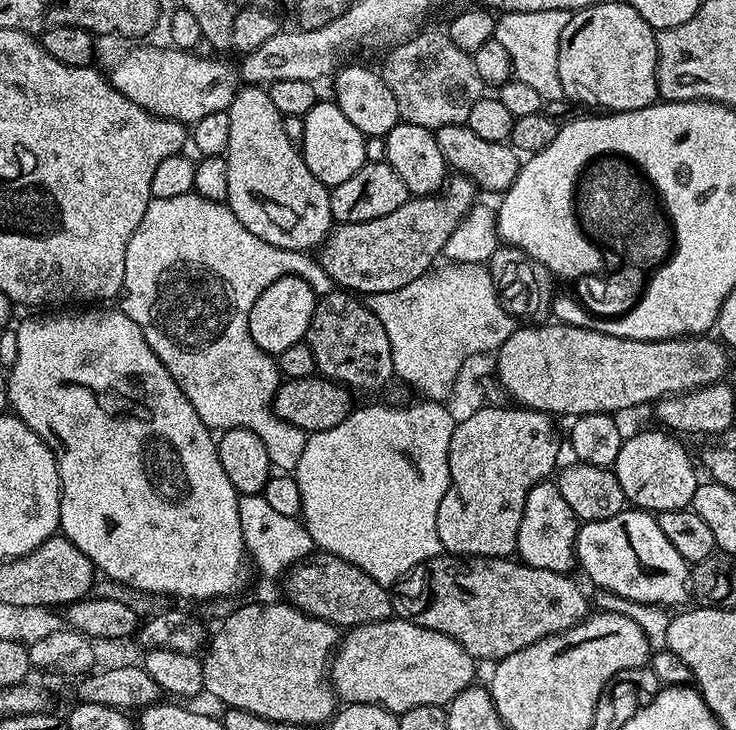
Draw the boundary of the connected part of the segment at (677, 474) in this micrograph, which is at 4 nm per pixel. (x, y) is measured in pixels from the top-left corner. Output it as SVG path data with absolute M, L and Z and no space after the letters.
M669 431L636 432L624 441L614 471L624 491L624 499L629 505L643 511L659 514L688 508L694 498L698 483L696 468L688 457L688 452L679 444L677 437Z

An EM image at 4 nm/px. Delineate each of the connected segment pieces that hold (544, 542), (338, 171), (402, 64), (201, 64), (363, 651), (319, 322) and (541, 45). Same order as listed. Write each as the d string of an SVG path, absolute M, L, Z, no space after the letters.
M543 480L532 487L526 498L526 510L522 510L522 522L518 526L515 555L531 568L571 573L571 568L577 567L576 535L580 526L581 521L577 520L574 510L570 510L566 498L562 498L559 483Z
M321 99L304 116L302 155L310 174L323 184L335 186L358 174L360 167L366 163L365 139L358 126L354 126L354 122L350 122L350 118L346 118L331 99Z
M421 30L408 40L387 49L382 75L390 94L398 101L398 114L405 124L426 126L433 130L442 126L467 124L474 102L486 95L486 86L474 70L469 53L458 50L450 42L447 31Z
M167 46L168 48L136 48L129 56L124 56L116 65L113 66L112 72L110 71L110 79L112 85L116 87L122 94L126 94L126 98L130 98L130 102L134 102L138 106L142 106L147 112L153 112L156 116L165 116L171 120L178 120L185 126L196 125L200 119L206 117L208 114L215 114L216 112L227 112L230 102L234 102L236 93L241 87L242 81L240 76L228 64L223 64L222 61L216 60L220 58L209 58L206 56L198 56L195 51L177 48L175 46Z
M389 618L347 629L330 661L330 679L336 695L344 704L377 704L397 714L414 710L414 706L447 706L462 690L473 687L477 661L454 638L426 630L409 620Z
M347 290L325 292L317 299L306 343L310 346L310 354L314 354L317 373L353 393L376 392L397 375L386 326L378 322L359 295Z
M566 10L505 12L497 17L493 39L501 42L510 56L513 77L528 83L545 102L565 97L558 77L558 46L571 17Z

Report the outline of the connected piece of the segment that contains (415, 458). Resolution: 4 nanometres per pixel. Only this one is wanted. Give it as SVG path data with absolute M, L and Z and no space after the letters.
M420 402L424 404L408 404L405 408L391 408L388 404L372 404L369 408L353 407L352 411L338 426L330 426L330 430L311 433L304 441L302 458L298 458L295 478L298 482L298 494L302 494L302 521L308 528L310 538L320 552L329 552L332 556L342 558L358 570L366 570L370 578L374 578L382 585L392 586L403 578L414 566L427 560L433 560L441 555L440 539L438 538L438 506L442 506L442 498L448 489L450 478L450 438L454 434L458 423L457 417L452 417L452 412L440 402Z

